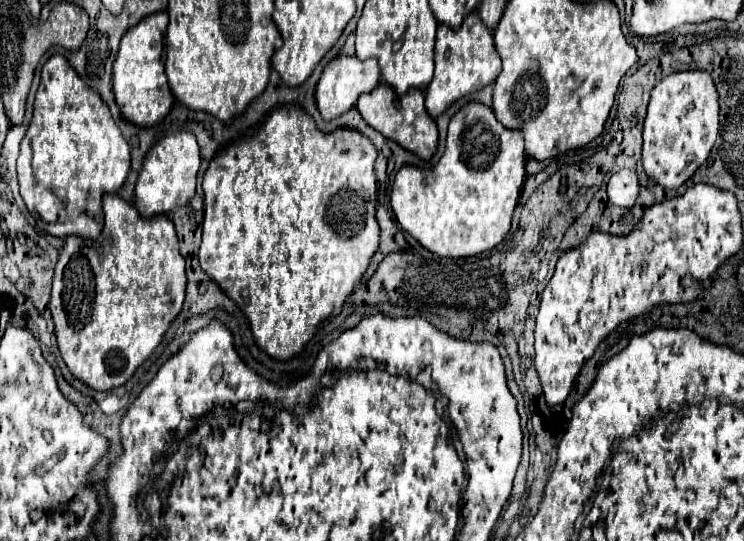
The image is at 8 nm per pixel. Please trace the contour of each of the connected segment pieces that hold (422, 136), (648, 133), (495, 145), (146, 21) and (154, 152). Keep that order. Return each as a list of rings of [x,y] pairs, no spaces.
[[[379,84],[373,92],[369,94],[361,94],[359,102],[357,102],[357,110],[361,112],[363,120],[375,128],[377,132],[381,132],[385,138],[397,142],[401,148],[413,152],[415,156],[419,156],[423,162],[429,162],[433,158],[433,154],[437,152],[437,124],[435,120],[427,114],[425,106],[423,106],[423,92],[417,90],[413,96],[407,98],[399,98],[391,86],[387,84]]]
[[[687,70],[675,72],[659,80],[651,90],[651,100],[647,106],[645,128],[643,128],[643,170],[649,174],[653,182],[669,188],[679,188],[683,182],[691,178],[691,174],[705,162],[709,156],[715,138],[719,134],[719,94],[713,84],[713,78],[705,70]]]
[[[481,102],[465,104],[449,122],[447,148],[439,164],[431,170],[421,170],[415,166],[403,166],[391,190],[391,208],[395,212],[401,228],[411,234],[427,250],[449,256],[463,258],[495,248],[511,228],[513,210],[519,202],[523,182],[525,182],[525,150],[521,130],[509,130],[497,122],[493,110]]]
[[[167,12],[151,14],[135,24],[121,40],[119,54],[113,62],[113,94],[121,108],[121,114],[137,126],[155,126],[161,122],[175,98],[167,84],[165,74],[165,30],[169,24]]]
[[[177,132],[161,142],[157,142],[143,160],[143,168],[139,172],[135,184],[135,208],[143,218],[151,218],[157,214],[169,214],[175,206],[185,206],[195,196],[197,172],[199,172],[199,144],[191,132]]]

